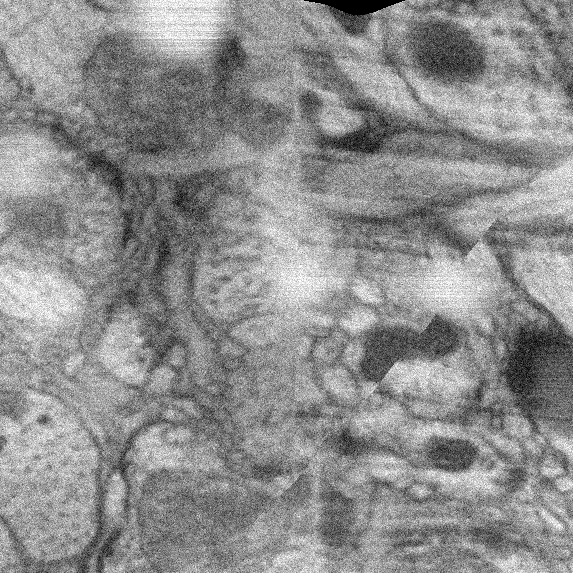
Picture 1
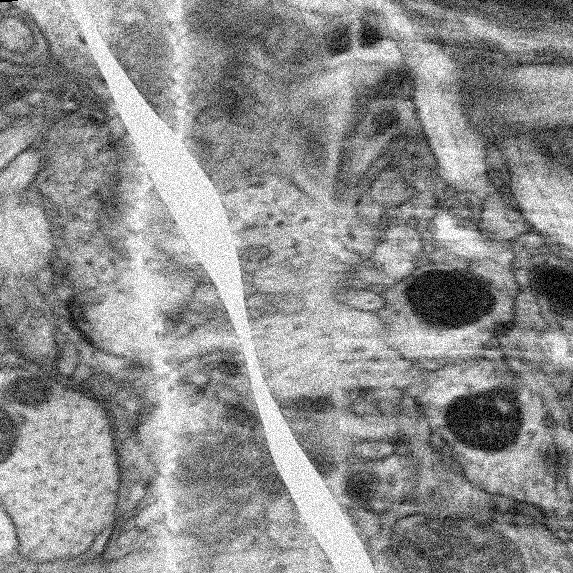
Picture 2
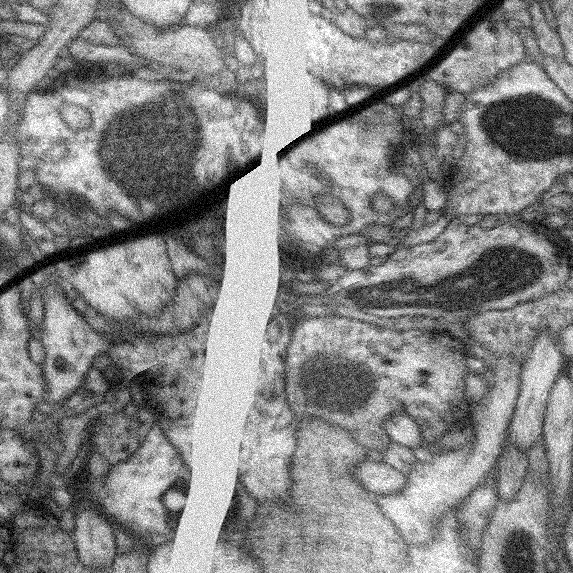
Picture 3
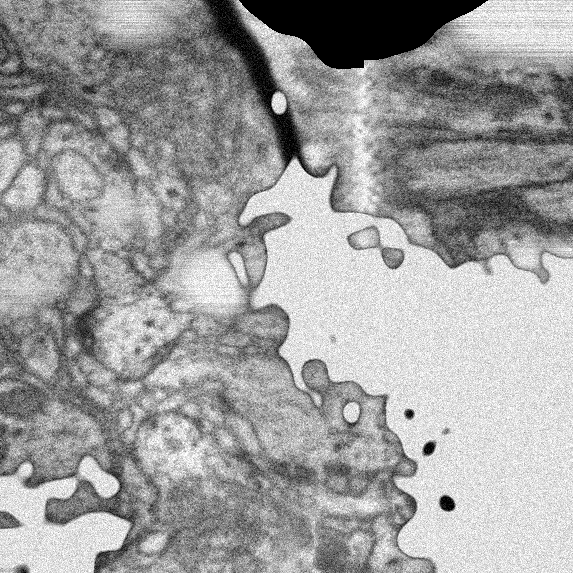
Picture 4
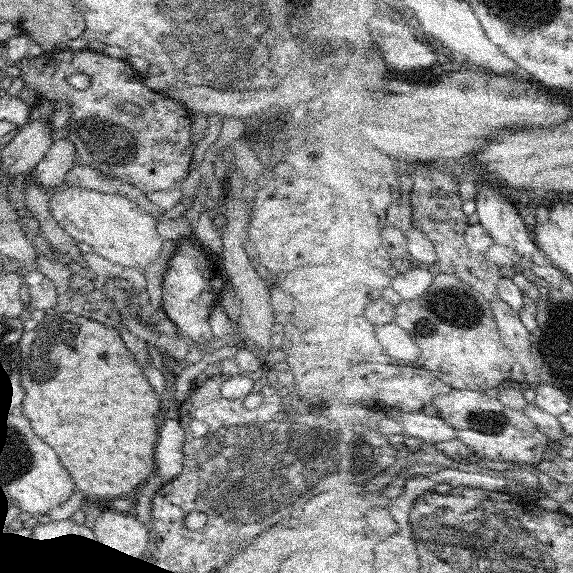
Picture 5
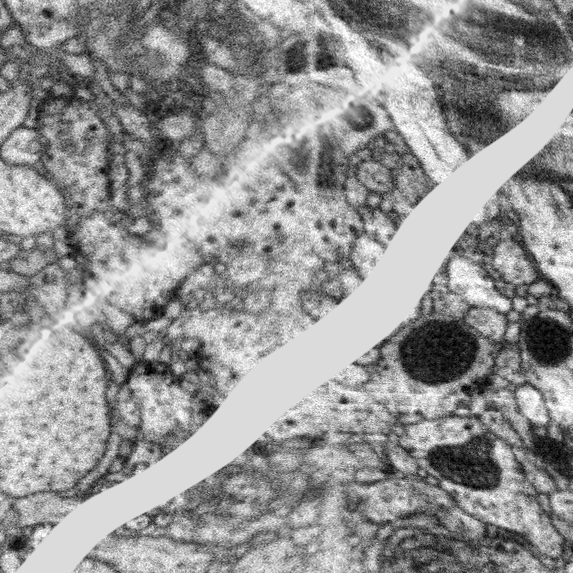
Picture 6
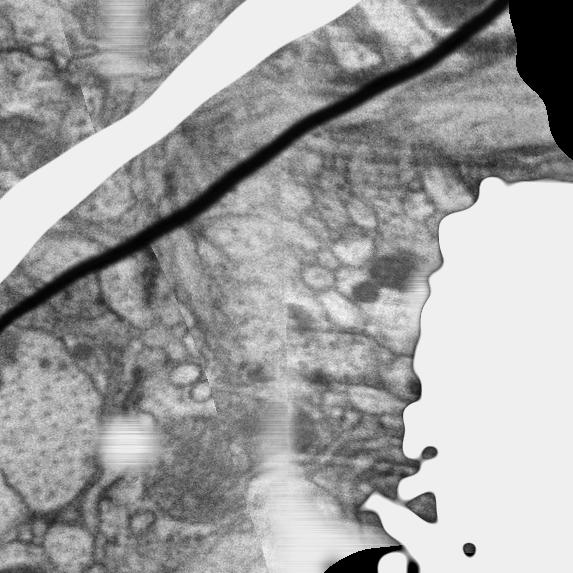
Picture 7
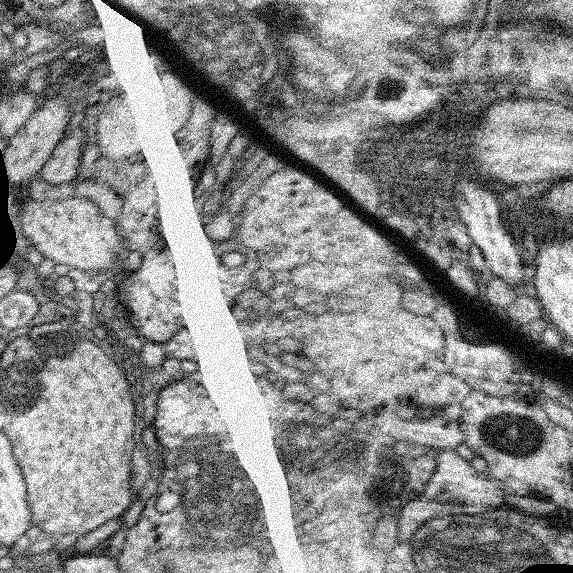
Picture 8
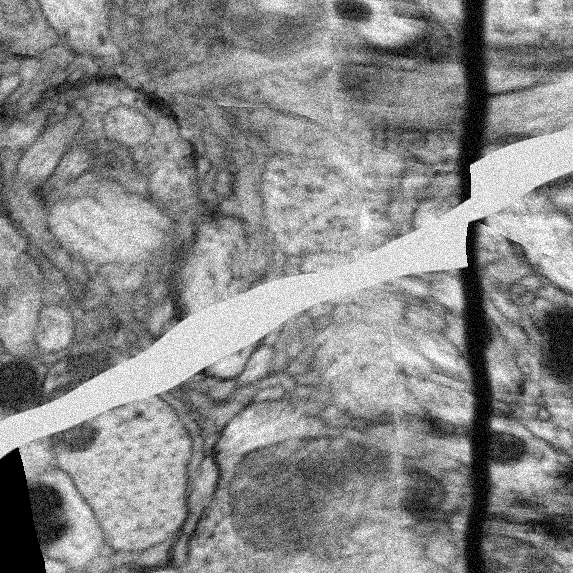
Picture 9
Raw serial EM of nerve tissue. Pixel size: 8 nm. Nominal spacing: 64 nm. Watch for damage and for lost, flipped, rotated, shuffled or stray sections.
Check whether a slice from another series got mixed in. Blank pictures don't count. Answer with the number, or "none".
3

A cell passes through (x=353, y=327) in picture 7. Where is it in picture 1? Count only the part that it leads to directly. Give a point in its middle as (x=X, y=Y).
(x=338, y=380)

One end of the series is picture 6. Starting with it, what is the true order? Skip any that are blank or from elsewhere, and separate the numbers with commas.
6, 2, 4, 8, 9, 1, 5, 7

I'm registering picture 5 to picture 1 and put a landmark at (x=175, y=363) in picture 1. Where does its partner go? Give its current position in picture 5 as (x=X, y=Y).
(x=231, y=314)

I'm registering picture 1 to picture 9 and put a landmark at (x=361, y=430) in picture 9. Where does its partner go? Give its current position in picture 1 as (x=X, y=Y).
(x=262, y=479)

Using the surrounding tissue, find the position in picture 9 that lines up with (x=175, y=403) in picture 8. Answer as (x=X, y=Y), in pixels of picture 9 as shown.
(x=239, y=426)

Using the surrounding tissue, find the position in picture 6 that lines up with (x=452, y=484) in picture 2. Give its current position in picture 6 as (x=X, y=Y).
(x=443, y=507)

